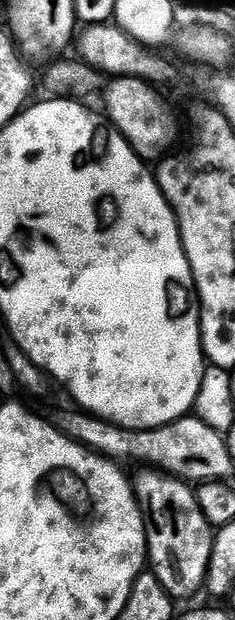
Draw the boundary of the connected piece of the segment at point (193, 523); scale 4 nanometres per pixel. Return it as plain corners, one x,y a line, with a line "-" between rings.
141,472
133,482
133,492
145,517
146,551
151,572
175,600
191,595
206,581
215,533
197,504
194,487
160,472

